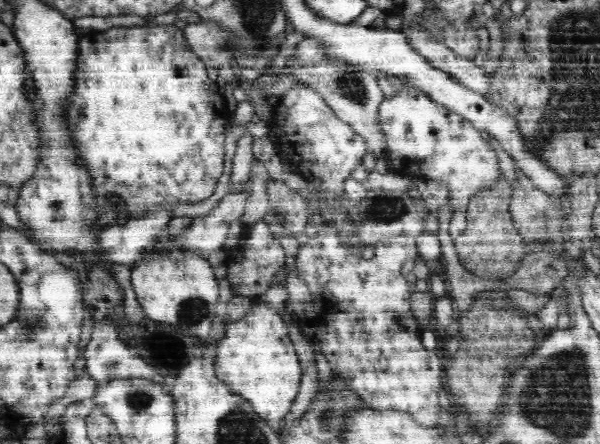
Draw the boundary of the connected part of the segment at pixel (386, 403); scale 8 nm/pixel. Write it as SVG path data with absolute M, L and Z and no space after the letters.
M324 224L321 230L312 231L311 234L308 234L301 245L298 247L298 252L295 254L295 261L293 274L297 276L300 280L303 280L308 285L310 289L310 294L314 301L310 301L305 306L305 312L300 315L291 314L289 310L289 305L286 306L286 311L289 313L290 322L294 325L300 325L300 332L304 335L304 338L312 346L312 351L316 353L320 351L320 354L325 354L328 364L330 364L330 369L343 374L348 378L351 378L351 387L354 387L364 400L368 403L368 406L373 409L373 411L378 412L388 412L388 411L398 411L406 412L407 415L410 415L415 423L420 423L425 427L436 427L440 419L440 412L443 410L440 406L440 400L438 400L438 392L440 392L440 386L442 384L442 366L440 366L440 358L436 356L434 350L426 350L425 346L422 346L422 340L420 340L420 334L422 334L422 323L415 314L412 313L410 309L410 298L413 291L413 279L412 277L412 268L416 266L416 256L418 256L417 246L415 243L415 237L406 235L406 240L402 242L402 238L396 238L396 236L390 236L388 240L380 239L374 243L375 245L375 255L372 259L364 259L360 253L360 249L354 253L352 248L355 245L348 243L340 239L339 227L336 225Z

